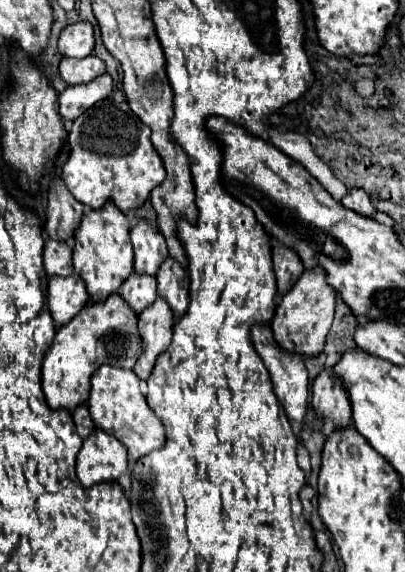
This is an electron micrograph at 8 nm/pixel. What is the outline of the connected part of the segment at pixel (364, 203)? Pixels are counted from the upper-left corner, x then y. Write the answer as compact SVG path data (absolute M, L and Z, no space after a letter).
M351 188L343 198L341 198L341 204L357 214L363 214L363 216L371 216L375 218L375 208L371 204L371 198L369 194L363 190L363 188Z

